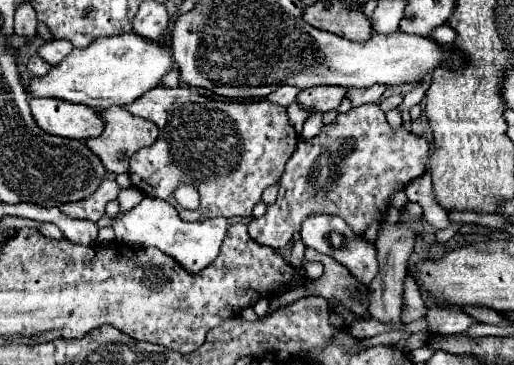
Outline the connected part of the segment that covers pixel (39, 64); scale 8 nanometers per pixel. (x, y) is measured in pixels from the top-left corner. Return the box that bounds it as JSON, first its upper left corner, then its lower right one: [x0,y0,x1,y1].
[28,55,50,77]

